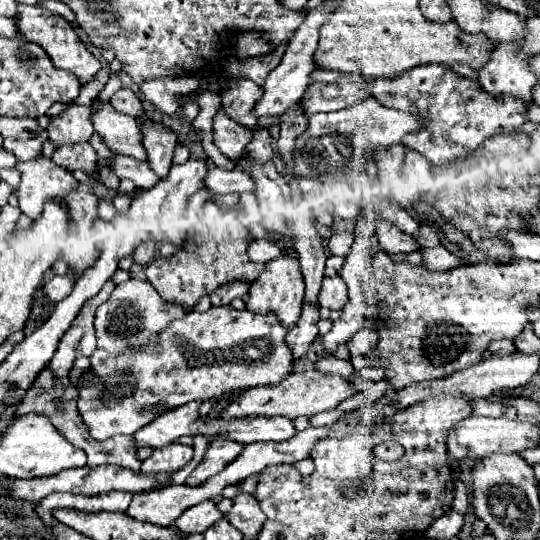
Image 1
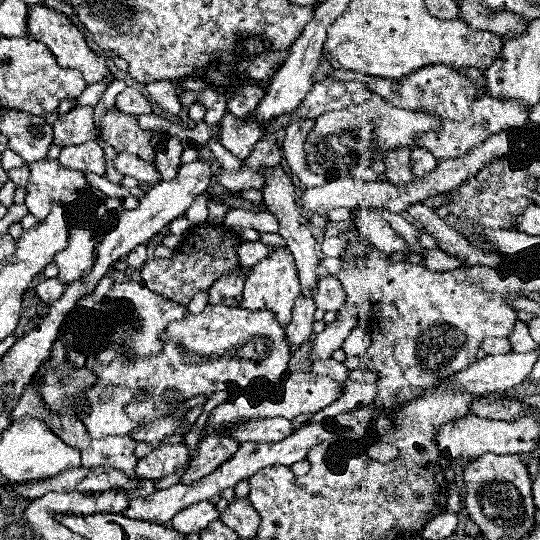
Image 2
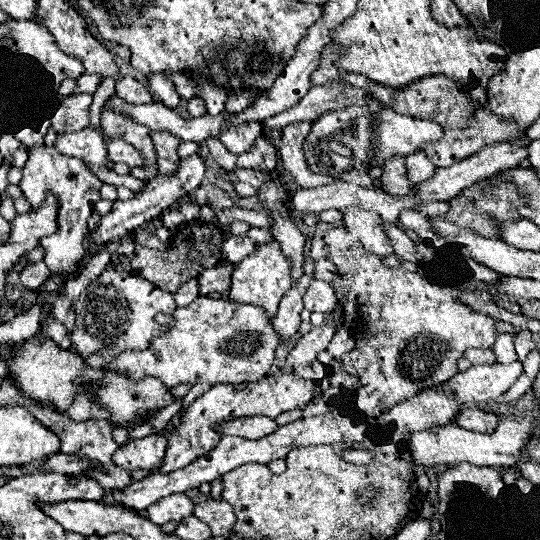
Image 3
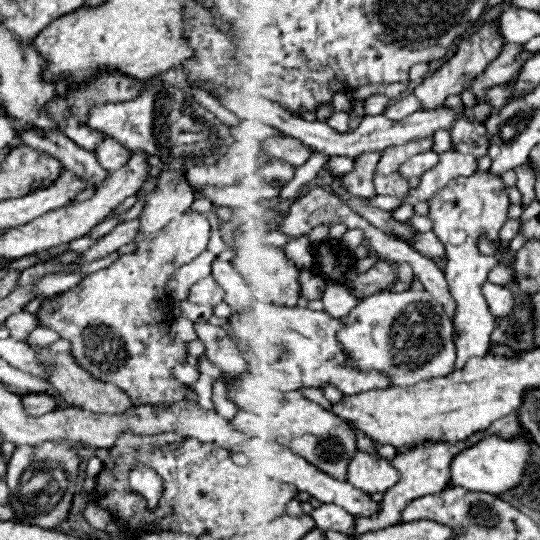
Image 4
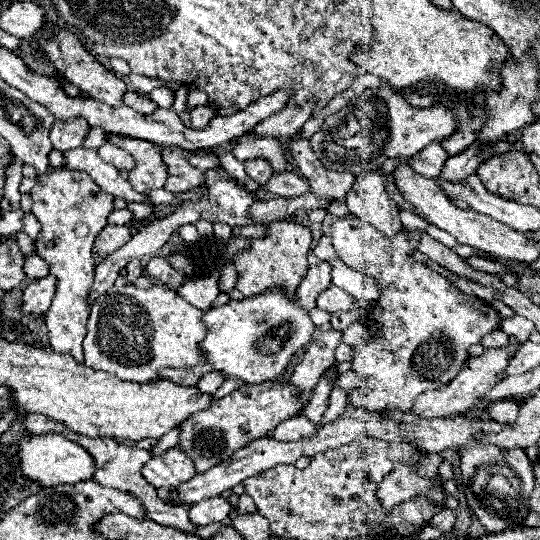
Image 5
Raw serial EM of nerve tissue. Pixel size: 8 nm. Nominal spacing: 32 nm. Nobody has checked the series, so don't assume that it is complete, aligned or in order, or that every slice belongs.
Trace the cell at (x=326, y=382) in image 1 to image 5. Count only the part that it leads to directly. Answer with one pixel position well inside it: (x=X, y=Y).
(x=211, y=437)

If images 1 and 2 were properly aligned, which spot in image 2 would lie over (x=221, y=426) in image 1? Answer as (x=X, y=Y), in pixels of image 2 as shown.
(x=215, y=427)

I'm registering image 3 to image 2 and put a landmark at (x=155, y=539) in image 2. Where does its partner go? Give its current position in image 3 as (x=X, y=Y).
(x=127, y=529)

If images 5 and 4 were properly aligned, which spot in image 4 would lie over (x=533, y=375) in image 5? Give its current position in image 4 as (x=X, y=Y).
(x=6, y=369)

